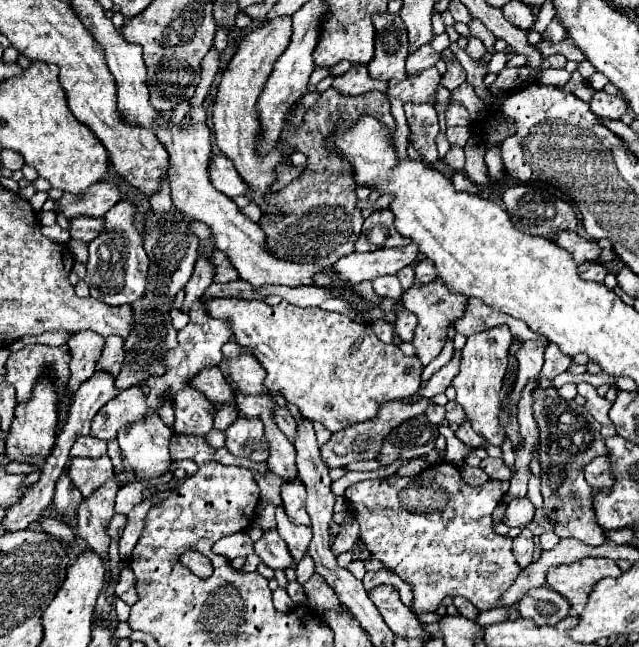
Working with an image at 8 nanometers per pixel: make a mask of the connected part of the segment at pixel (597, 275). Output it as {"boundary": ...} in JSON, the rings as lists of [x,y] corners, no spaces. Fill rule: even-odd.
{"boundary":[[[591,263],[591,265],[579,265],[579,275],[585,281],[595,281],[595,283],[603,283],[607,269],[599,263]]]}

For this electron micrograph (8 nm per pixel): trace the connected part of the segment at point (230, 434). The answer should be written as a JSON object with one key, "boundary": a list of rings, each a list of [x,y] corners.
{"boundary":[[[239,417],[225,433],[225,449],[229,449],[229,453],[253,461],[267,461],[269,443],[263,433],[263,421]]]}

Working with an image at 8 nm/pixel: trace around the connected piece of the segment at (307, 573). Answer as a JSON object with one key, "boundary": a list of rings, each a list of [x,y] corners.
{"boundary":[[[305,557],[303,561],[299,561],[299,565],[295,567],[297,583],[299,583],[299,585],[305,585],[305,581],[311,577],[313,571],[315,571],[315,569],[311,569],[311,559],[309,559],[309,557]]]}

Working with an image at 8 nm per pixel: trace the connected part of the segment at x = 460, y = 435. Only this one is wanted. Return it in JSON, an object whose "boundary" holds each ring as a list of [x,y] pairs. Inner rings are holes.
{"boundary":[[[467,421],[463,423],[463,425],[459,425],[459,429],[455,431],[455,435],[457,435],[457,439],[459,441],[463,441],[465,445],[471,445],[471,447],[483,447],[483,437],[479,437],[473,429],[471,429],[471,425],[467,425]]]}

